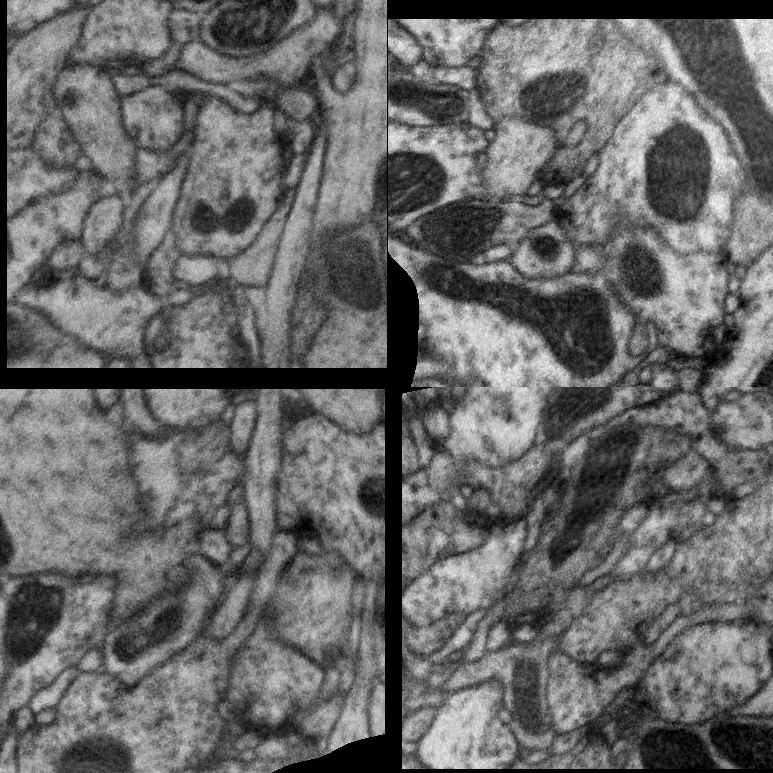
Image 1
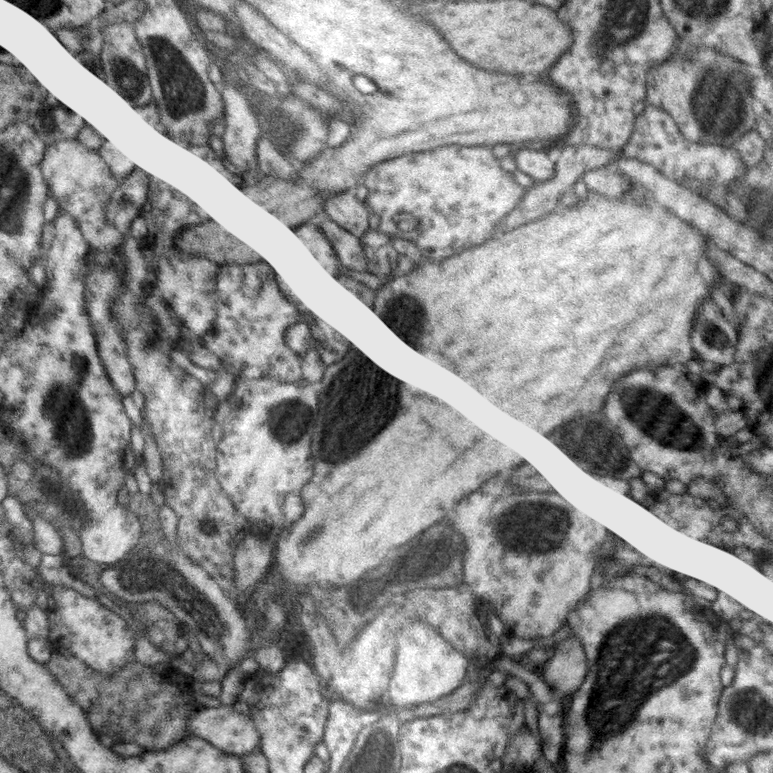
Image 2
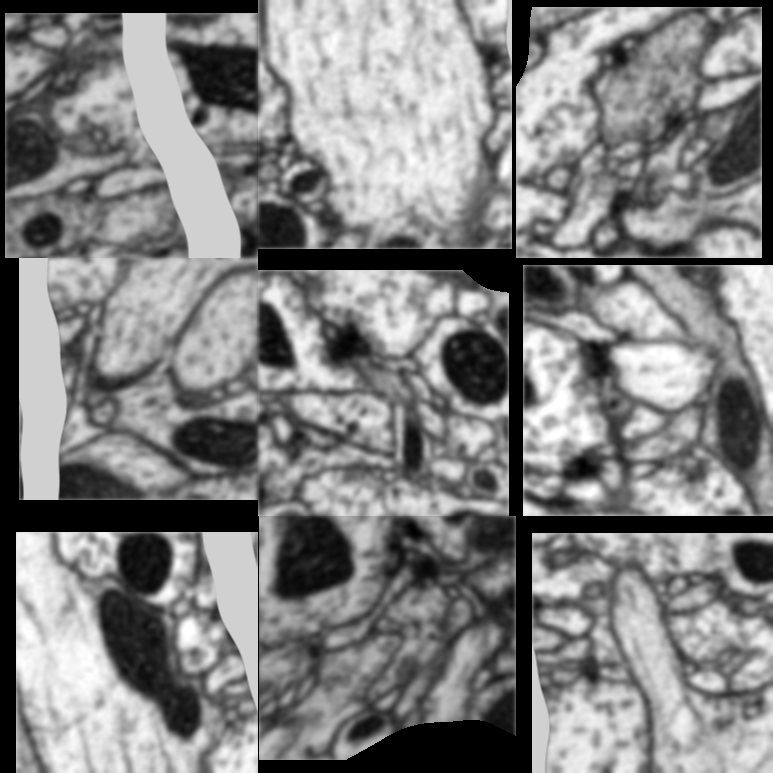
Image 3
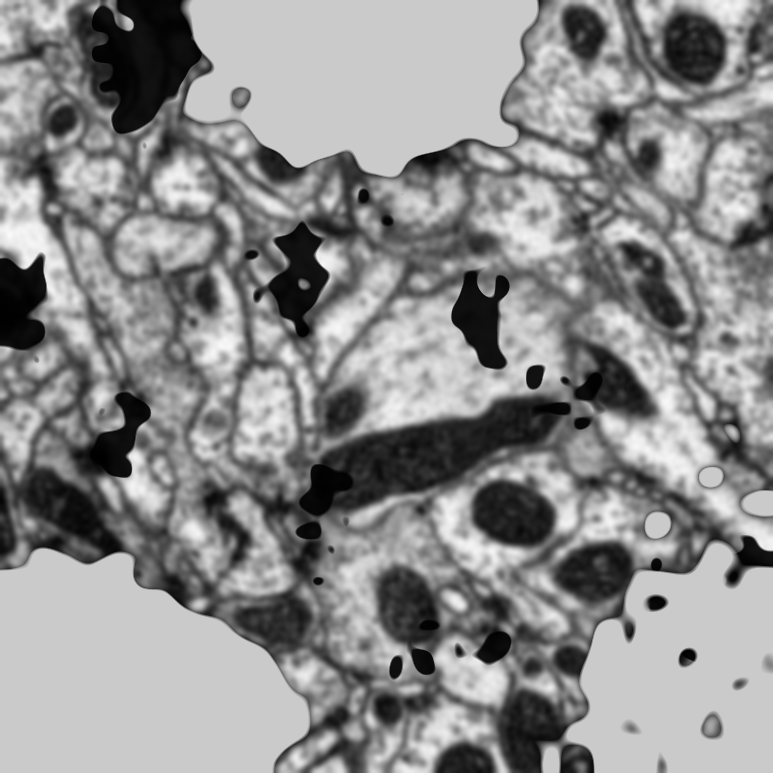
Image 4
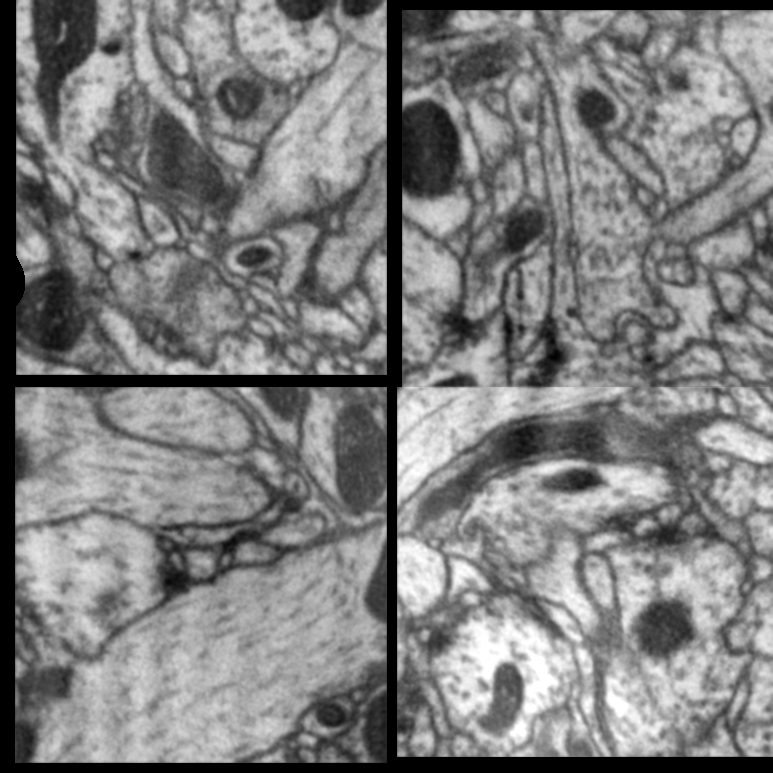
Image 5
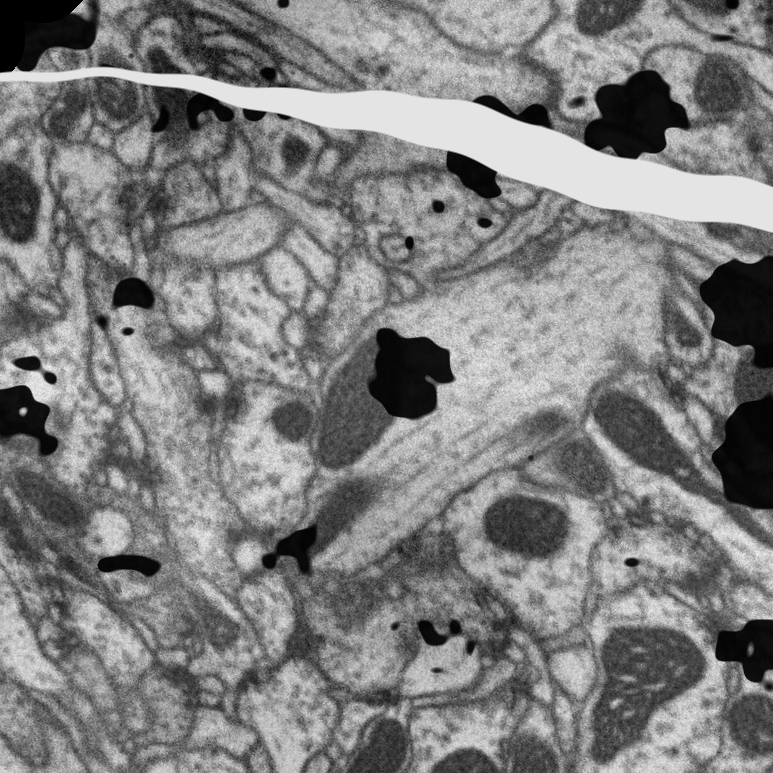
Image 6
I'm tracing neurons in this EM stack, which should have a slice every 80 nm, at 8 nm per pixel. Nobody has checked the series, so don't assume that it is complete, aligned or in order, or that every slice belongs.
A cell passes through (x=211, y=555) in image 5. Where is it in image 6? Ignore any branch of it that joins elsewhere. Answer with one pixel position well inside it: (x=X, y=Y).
(x=518, y=194)

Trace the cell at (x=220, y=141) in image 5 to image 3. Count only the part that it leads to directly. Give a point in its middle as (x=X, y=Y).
(x=674, y=221)

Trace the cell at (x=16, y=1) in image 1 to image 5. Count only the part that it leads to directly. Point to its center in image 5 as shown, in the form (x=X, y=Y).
(x=423, y=156)

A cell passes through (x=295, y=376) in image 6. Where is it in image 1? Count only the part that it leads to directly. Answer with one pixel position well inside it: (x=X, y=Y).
(x=31, y=237)

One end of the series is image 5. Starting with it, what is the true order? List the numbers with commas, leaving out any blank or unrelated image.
5, 3, 2, 6, 1, 4

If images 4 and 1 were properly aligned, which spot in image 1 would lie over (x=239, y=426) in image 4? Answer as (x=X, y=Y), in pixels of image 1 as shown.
(x=710, y=637)

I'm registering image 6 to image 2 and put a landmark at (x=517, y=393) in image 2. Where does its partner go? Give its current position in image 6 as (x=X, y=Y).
(x=504, y=415)

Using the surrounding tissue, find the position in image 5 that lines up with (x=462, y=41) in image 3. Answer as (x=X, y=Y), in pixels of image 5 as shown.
(x=160, y=613)

